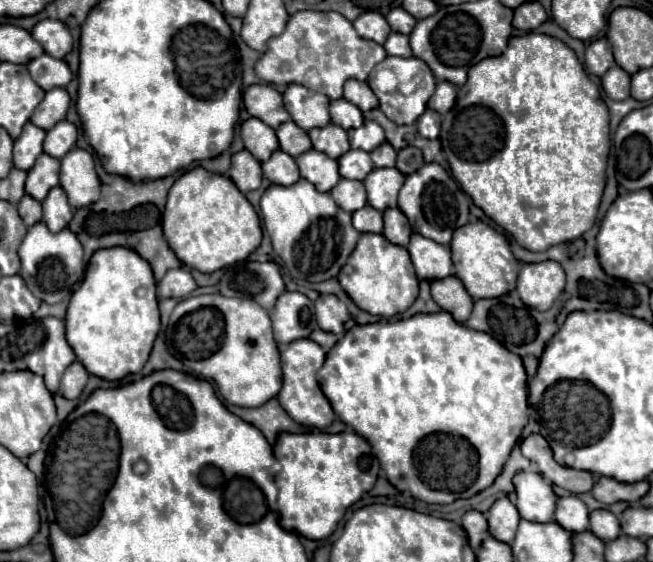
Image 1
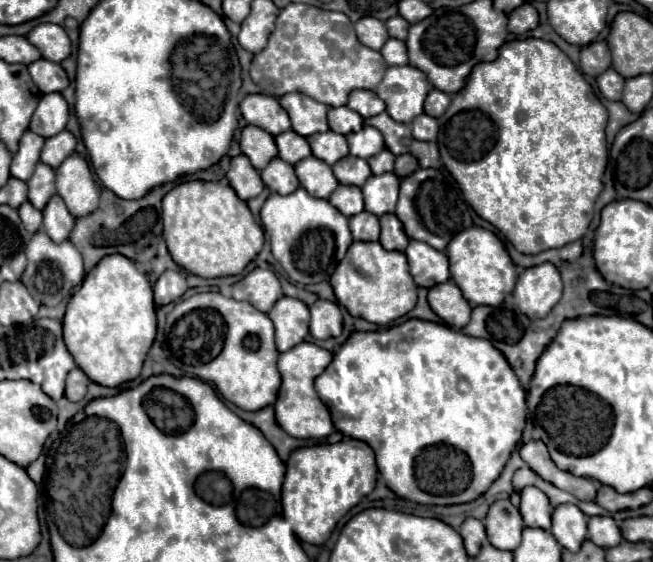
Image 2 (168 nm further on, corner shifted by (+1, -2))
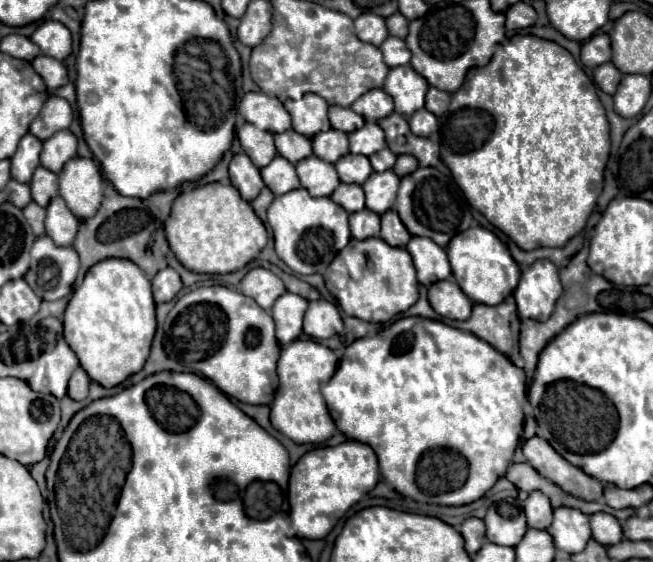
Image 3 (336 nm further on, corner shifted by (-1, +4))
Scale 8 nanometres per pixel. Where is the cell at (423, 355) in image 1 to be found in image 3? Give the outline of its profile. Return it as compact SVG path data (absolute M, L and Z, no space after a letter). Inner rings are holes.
M399 318L387 330L355 340L321 392L337 428L351 440L371 444L387 484L417 502L463 506L479 500L507 472L523 434L525 372L479 336L439 320Z

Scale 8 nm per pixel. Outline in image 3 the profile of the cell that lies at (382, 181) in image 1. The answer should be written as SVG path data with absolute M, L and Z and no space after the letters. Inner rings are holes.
M393 170L373 172L363 184L365 190L365 206L373 212L387 212L395 204L395 196L399 190L399 176Z

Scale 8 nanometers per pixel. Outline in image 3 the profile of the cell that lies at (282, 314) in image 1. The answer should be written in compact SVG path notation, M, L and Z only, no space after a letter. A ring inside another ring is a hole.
M285 292L277 298L271 308L271 316L277 326L277 340L281 346L293 342L303 332L303 314L307 310L307 300L299 294Z

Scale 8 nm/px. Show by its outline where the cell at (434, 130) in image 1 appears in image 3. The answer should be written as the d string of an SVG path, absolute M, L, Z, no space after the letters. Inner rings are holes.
M421 108L419 112L415 112L409 118L409 126L411 126L411 132L417 134L417 136L431 136L433 132L437 132L439 122L437 122L437 118L429 110Z

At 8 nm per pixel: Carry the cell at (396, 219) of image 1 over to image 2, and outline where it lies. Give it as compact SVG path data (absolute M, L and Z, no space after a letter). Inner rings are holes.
M383 214L381 218L381 246L385 250L405 250L405 246L409 244L409 238L399 222L399 218L395 214Z

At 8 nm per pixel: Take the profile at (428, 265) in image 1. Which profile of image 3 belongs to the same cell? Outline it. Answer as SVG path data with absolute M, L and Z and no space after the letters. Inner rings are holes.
M413 236L407 244L407 252L413 258L417 280L425 286L431 286L435 280L451 278L451 266L447 260L447 252L437 246L433 240Z

